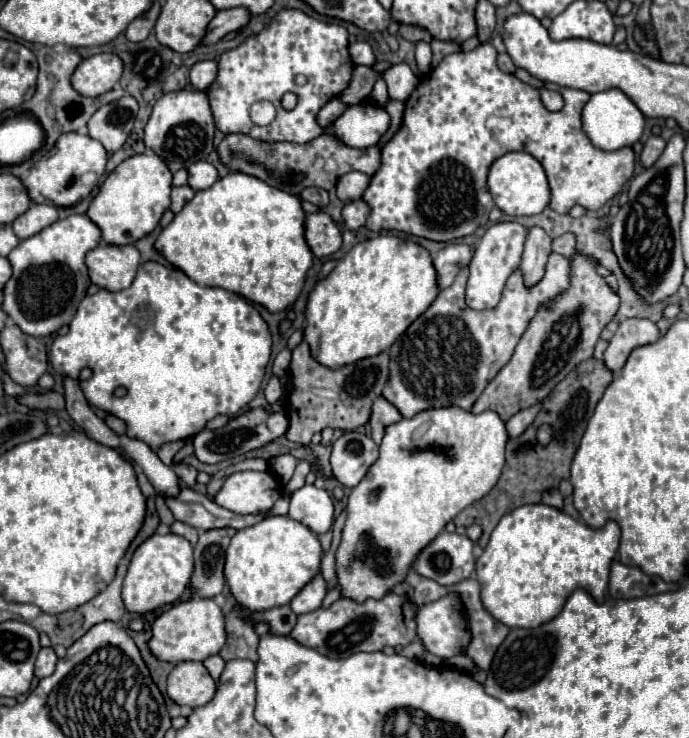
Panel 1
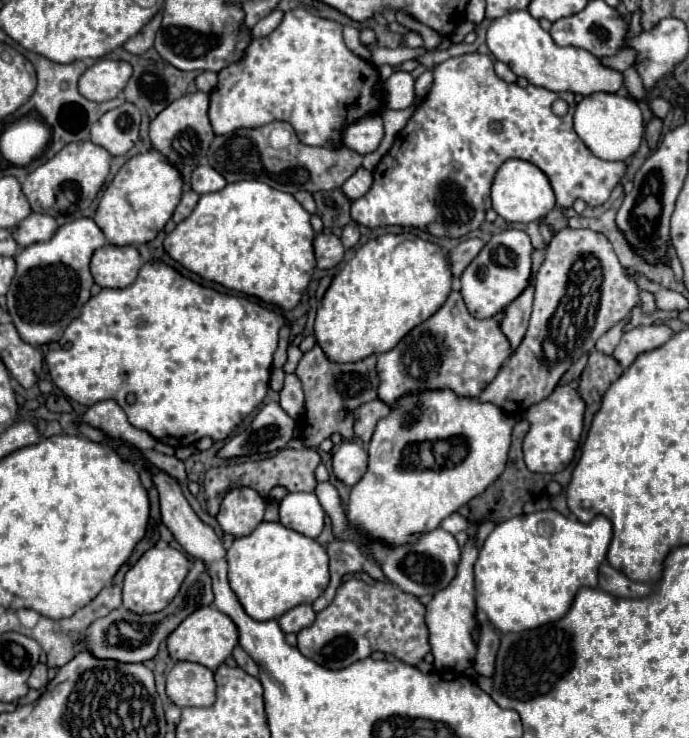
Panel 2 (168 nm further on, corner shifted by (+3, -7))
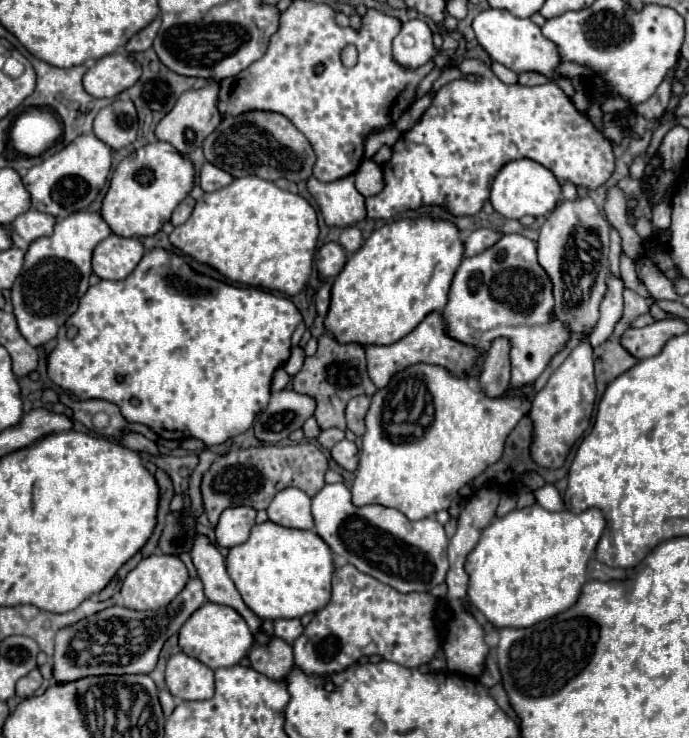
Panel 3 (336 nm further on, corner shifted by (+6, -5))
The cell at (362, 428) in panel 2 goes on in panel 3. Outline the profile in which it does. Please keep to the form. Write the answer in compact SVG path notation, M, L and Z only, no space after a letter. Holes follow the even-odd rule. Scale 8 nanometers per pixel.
M358 395L358 397L348 401L346 423L348 423L348 429L352 433L356 433L358 437L364 433L364 415L366 415L368 407L370 407L370 397L368 395Z

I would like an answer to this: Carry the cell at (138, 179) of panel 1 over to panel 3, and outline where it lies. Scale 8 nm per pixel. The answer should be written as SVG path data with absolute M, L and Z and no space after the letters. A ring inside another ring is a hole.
M156 141L140 147L118 163L114 169L108 193L102 201L102 217L110 225L112 233L122 237L148 237L162 229L164 221L170 221L172 211L184 201L194 187L194 165L178 149L166 141ZM144 169L144 183L138 181Z

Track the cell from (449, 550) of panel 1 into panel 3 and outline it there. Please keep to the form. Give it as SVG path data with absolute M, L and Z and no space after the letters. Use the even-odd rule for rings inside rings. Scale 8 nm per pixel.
M344 483L324 485L316 493L312 499L312 517L316 533L338 557L400 593L432 589L446 577L448 537L434 517L410 521L404 513L392 507L376 503L356 507L350 489Z

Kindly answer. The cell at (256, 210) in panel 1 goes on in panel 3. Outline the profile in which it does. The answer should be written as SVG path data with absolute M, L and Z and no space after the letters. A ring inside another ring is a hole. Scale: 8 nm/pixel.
M240 177L228 187L222 187L212 193L204 193L204 197L196 203L190 219L174 227L174 231L170 233L170 241L180 251L192 255L200 263L214 267L216 271L220 271L222 275L226 275L236 283L280 291L292 297L304 289L312 273L318 233L320 231L318 231L316 211L302 195L284 191L276 187L272 181L260 177Z

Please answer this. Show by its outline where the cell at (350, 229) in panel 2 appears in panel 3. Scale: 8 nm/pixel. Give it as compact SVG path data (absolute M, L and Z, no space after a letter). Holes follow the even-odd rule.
M346 227L346 229L342 229L342 233L340 233L340 245L342 245L348 253L358 251L360 245L362 245L362 233L360 233L356 227Z

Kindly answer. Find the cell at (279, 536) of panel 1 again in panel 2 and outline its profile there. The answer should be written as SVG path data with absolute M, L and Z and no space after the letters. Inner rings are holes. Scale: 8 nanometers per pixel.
M259 523L259 527L245 537L237 537L233 545L227 551L227 563L229 563L229 585L233 593L237 595L239 603L243 605L245 613L253 617L255 621L269 621L279 619L285 611L301 605L301 603L313 603L327 587L329 583L329 557L325 549L311 537L305 537L293 529L287 529L281 523Z

